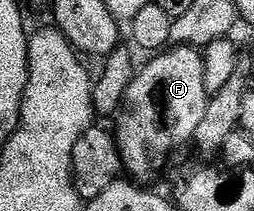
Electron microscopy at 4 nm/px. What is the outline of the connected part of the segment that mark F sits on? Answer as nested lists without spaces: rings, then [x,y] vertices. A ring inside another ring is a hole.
[[[173,46],[150,58],[153,59],[133,75],[133,83],[125,93],[121,123],[115,129],[124,173],[141,184],[152,183],[149,181],[160,176],[169,157],[180,146],[193,142],[211,97],[203,84],[205,59],[198,47]]]

